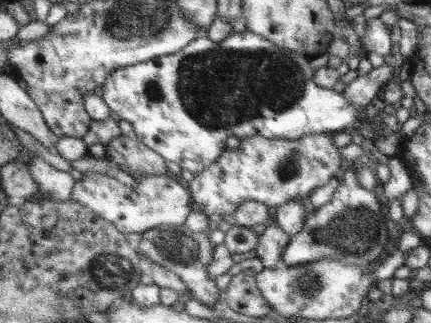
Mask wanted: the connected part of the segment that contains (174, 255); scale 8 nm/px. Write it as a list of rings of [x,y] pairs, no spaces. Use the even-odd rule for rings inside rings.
[[[163,224],[142,233],[137,250],[138,253],[146,255],[148,259],[154,261],[157,265],[178,275],[190,289],[194,299],[197,299],[203,305],[215,307],[223,299],[224,296],[219,295],[215,279],[208,277],[206,270],[206,265],[210,262],[214,250],[214,245],[209,241],[207,232],[197,233],[191,231],[185,224]]]

